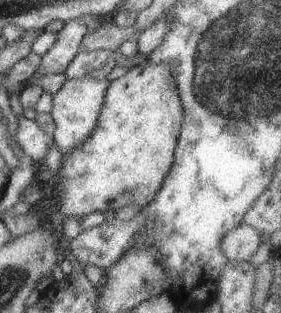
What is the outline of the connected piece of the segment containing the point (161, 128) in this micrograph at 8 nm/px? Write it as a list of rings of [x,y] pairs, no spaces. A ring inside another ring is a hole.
[[[146,60],[145,64],[134,66],[114,79],[104,91],[97,121],[89,137],[74,151],[62,155],[60,180],[57,184],[48,183],[50,194],[58,204],[58,212],[63,217],[72,217],[79,221],[91,212],[114,212],[122,206],[145,207],[154,198],[170,170],[181,120],[181,102],[171,72],[165,64]]]

